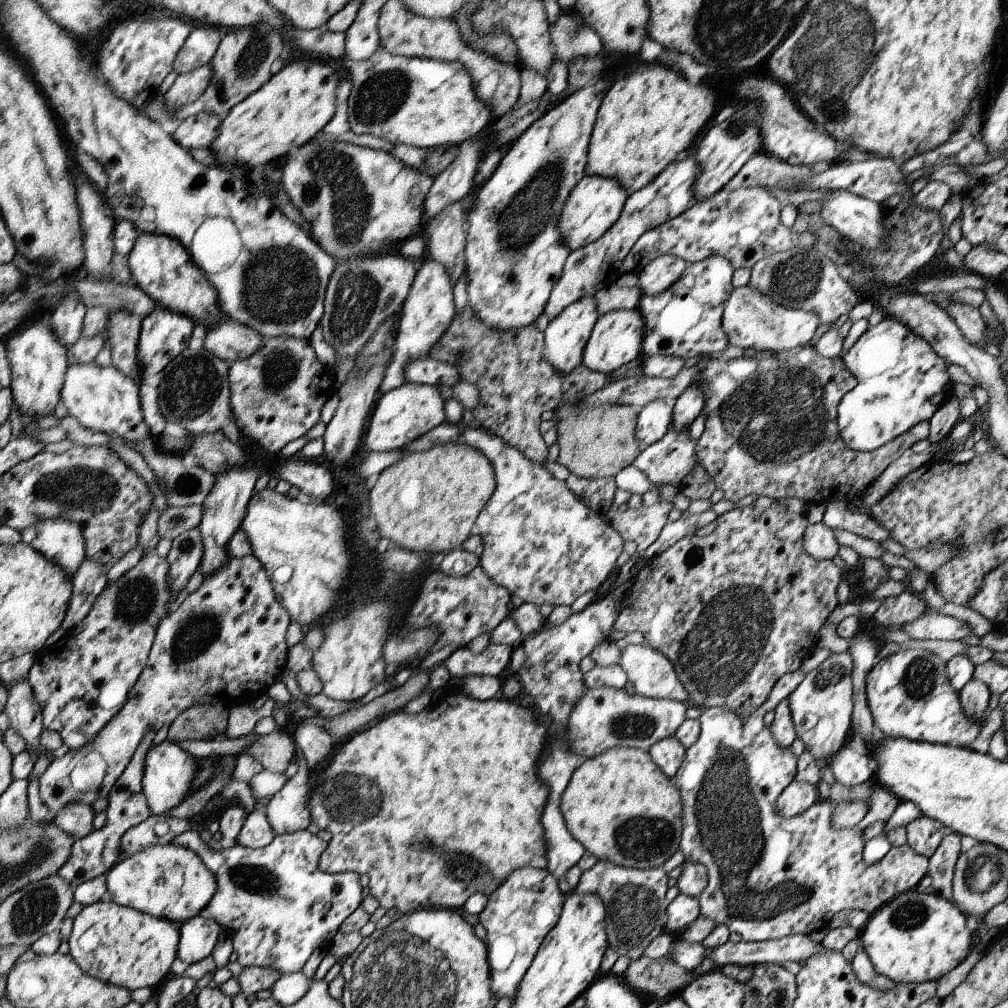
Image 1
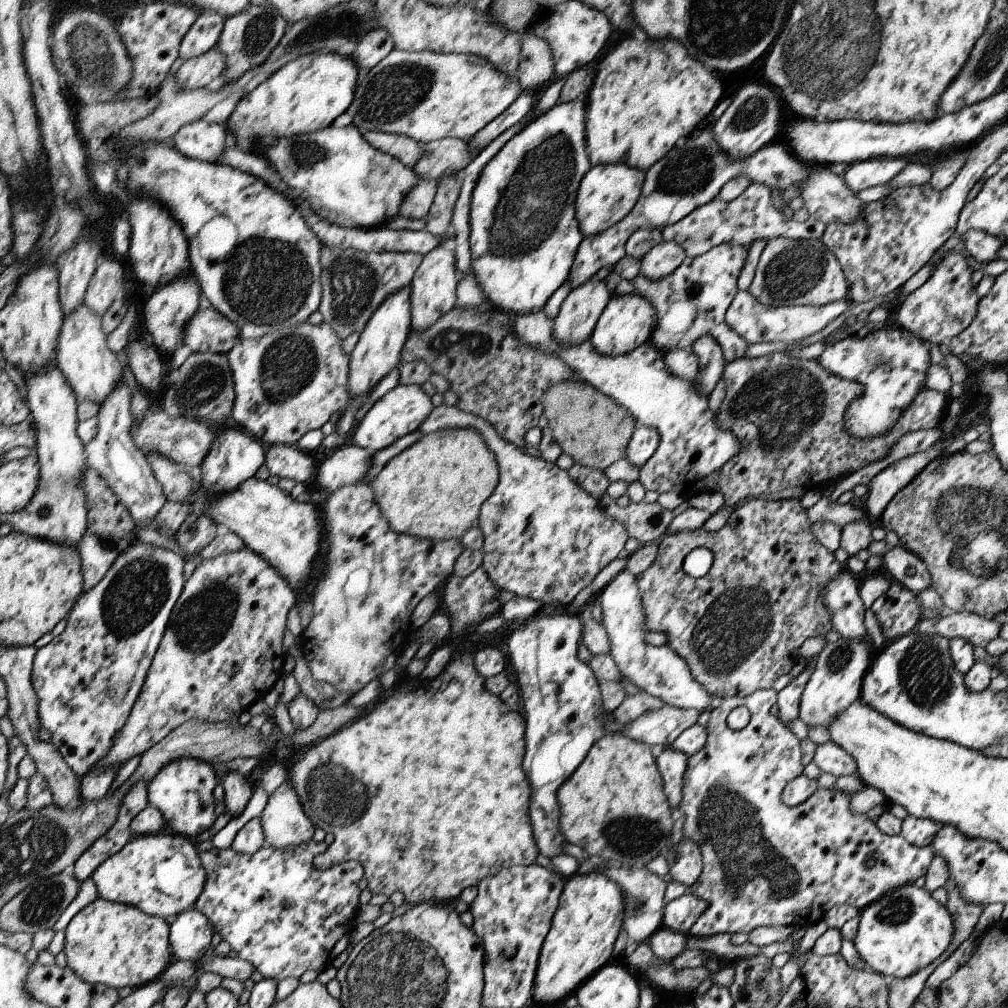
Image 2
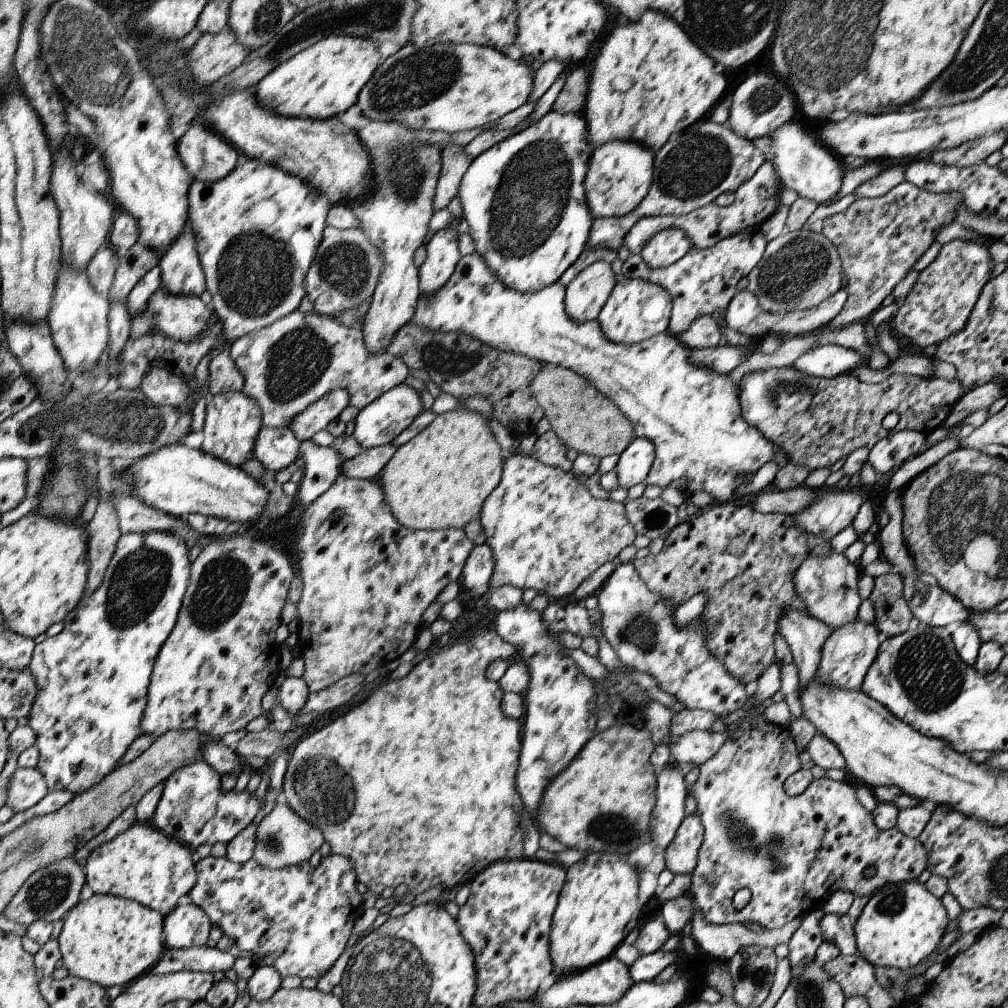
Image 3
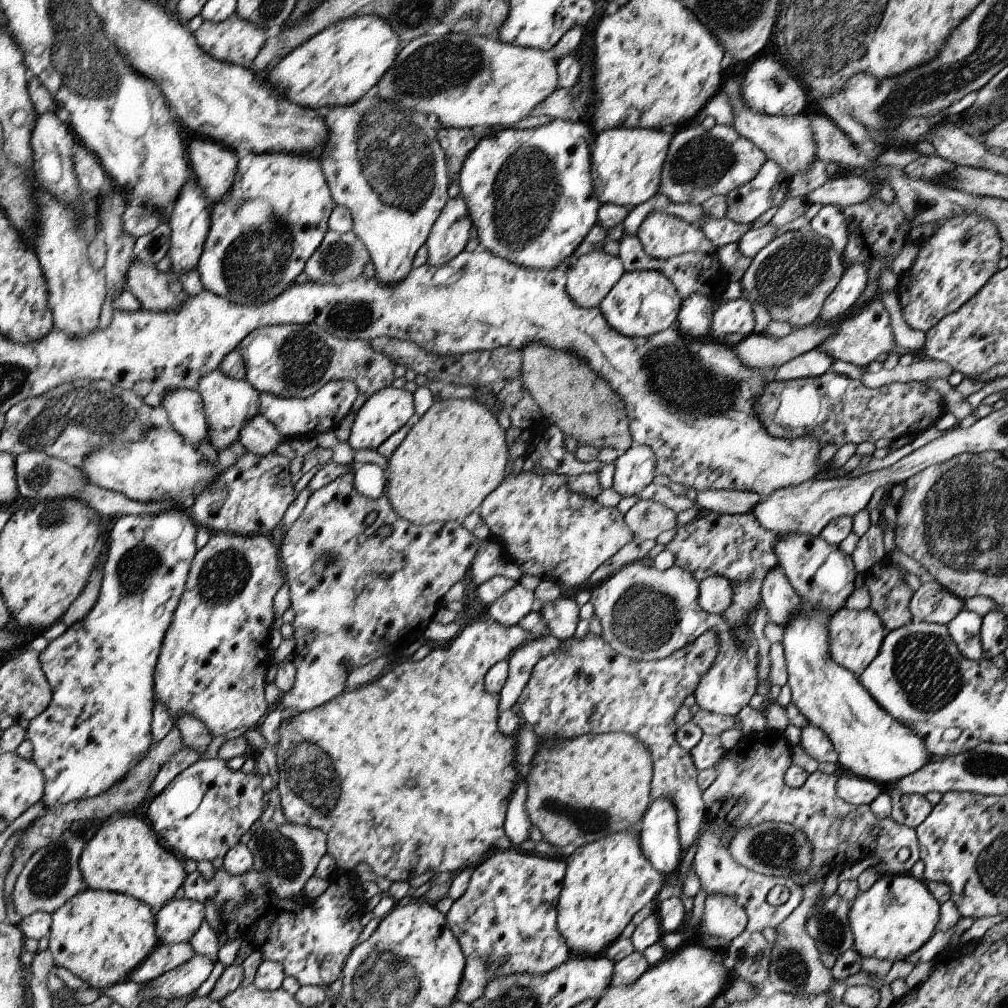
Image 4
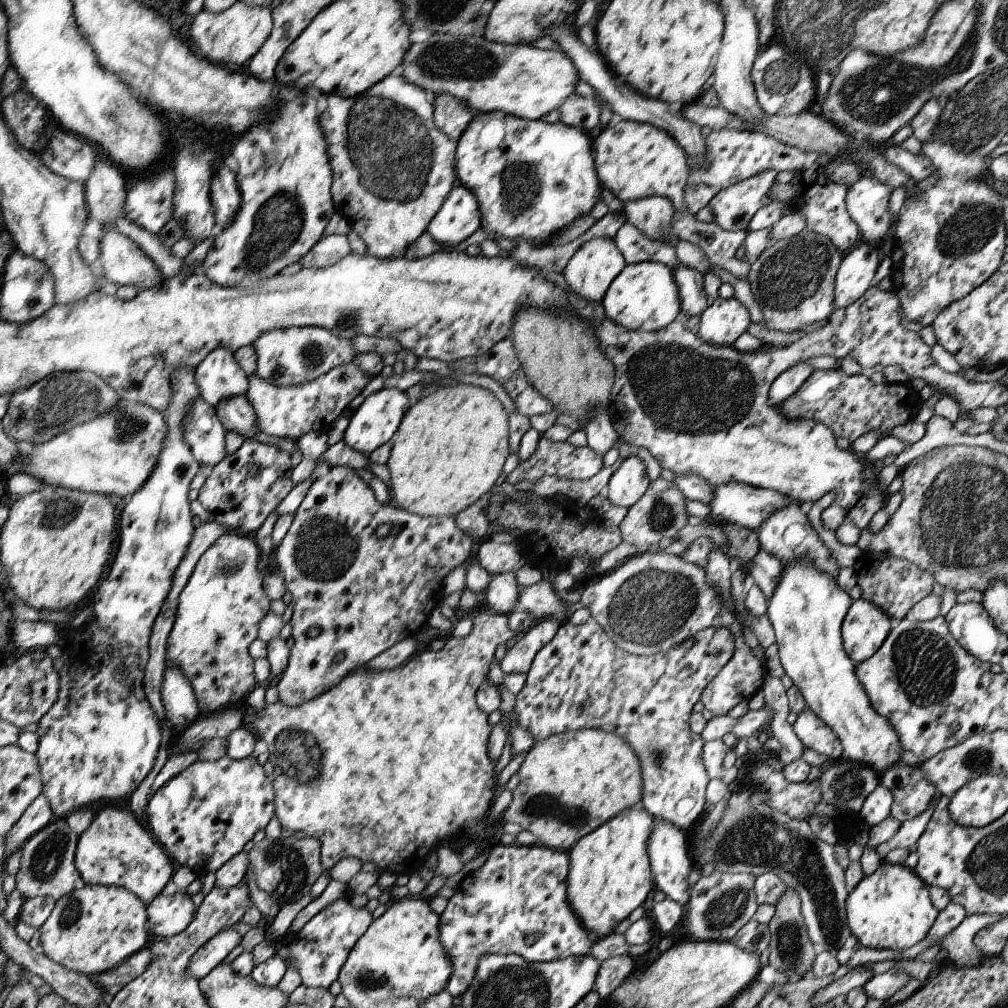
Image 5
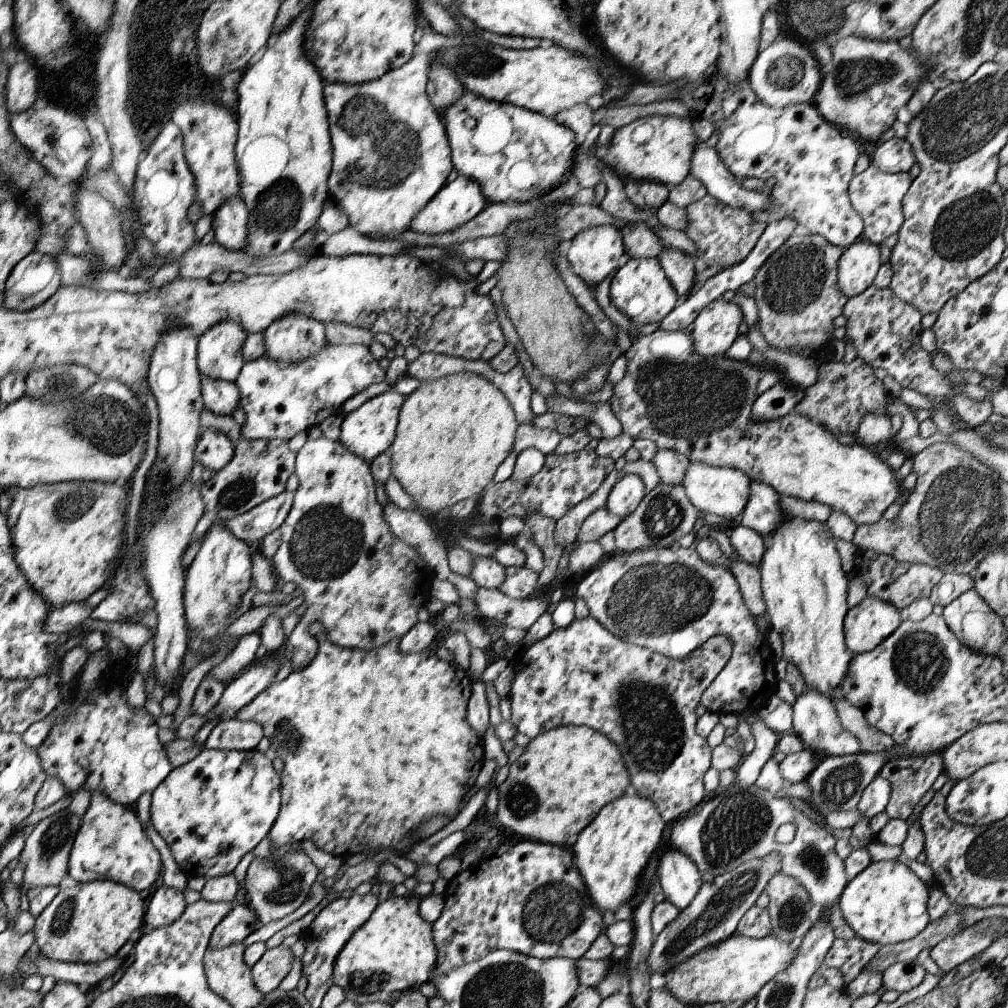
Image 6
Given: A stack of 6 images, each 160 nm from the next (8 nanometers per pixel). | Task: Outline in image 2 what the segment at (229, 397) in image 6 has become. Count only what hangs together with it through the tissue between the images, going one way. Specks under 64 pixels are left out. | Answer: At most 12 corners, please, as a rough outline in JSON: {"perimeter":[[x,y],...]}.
{"perimeter":[[272,445],[271,474],[314,486],[311,454],[296,445]]}

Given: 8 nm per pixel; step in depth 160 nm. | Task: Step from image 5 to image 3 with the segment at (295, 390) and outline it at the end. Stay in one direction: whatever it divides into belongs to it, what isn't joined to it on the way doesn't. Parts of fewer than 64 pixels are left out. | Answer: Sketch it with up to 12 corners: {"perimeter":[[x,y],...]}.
{"perimeter":[[346,389],[327,392],[288,428],[301,442],[350,404]]}

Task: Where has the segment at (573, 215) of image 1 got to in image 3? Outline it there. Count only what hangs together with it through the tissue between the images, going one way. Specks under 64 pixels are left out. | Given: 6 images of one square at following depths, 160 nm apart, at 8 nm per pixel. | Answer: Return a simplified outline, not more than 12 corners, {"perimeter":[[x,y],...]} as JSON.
{"perimeter":[[598,147],[588,173],[594,222],[620,218],[655,180],[654,150]]}

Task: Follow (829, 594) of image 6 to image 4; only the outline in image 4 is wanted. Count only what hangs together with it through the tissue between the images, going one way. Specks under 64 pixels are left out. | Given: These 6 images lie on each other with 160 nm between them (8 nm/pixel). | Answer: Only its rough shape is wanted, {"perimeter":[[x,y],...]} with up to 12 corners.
{"perimeter":[[827,613],[784,626],[791,702],[839,768],[887,789],[921,736],[832,660]]}

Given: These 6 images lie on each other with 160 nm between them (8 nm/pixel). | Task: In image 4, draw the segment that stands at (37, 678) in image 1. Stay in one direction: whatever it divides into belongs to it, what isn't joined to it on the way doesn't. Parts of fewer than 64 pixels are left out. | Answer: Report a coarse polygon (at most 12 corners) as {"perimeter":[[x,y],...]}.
{"perimeter":[[191,515],[116,520],[96,604],[40,653],[46,808],[154,744]]}

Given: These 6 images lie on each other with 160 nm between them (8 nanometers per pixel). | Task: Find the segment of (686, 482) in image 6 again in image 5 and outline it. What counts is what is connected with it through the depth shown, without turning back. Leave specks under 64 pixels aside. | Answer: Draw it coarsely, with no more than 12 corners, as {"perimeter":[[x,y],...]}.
{"perimeter":[[739,482],[713,489],[711,520],[757,531],[796,502]]}

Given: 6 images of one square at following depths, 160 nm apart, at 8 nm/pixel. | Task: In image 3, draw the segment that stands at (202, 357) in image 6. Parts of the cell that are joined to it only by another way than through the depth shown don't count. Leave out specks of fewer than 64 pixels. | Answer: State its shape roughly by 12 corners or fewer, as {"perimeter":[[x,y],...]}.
{"perimeter":[[242,392],[208,399],[200,450],[236,467],[254,457],[263,414]]}

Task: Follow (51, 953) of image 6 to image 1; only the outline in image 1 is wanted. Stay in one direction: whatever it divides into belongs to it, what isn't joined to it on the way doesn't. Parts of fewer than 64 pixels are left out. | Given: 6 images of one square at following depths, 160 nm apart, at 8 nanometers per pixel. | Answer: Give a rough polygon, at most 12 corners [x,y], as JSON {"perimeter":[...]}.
{"perimeter":[[105,898],[74,918],[69,955],[92,978],[156,990],[178,921]]}

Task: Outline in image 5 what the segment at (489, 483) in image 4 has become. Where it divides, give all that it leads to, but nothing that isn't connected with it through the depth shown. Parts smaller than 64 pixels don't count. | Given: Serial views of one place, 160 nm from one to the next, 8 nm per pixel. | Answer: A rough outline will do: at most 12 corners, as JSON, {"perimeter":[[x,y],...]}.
{"perimeter":[[440,386],[404,415],[392,503],[455,517],[492,490],[508,414]]}

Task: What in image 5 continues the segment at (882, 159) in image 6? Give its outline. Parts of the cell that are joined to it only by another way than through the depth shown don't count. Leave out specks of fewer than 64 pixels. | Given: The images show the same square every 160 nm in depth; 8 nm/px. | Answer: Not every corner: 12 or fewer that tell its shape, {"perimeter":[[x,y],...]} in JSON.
{"perimeter":[[892,146],[884,158],[905,170],[917,183],[937,168],[926,156]]}

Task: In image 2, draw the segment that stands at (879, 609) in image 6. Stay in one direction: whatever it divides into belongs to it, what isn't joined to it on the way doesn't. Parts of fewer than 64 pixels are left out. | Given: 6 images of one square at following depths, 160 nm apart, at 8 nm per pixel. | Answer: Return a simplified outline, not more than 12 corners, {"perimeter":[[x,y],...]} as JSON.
{"perimeter":[[872,644],[825,646],[804,687],[799,719],[831,722],[860,700]]}

